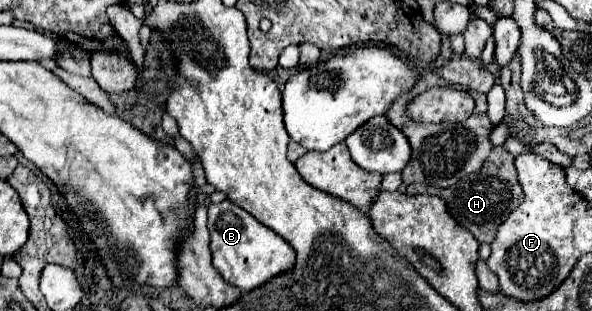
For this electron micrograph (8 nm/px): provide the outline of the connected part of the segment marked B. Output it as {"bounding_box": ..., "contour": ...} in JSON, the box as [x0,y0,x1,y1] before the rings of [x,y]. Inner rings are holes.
{"bounding_box":[208,200,294,292],"contour":[[[230,200],[208,206],[208,230],[214,268],[230,286],[236,286],[240,292],[254,290],[272,276],[294,266],[294,250],[290,244]]]}

